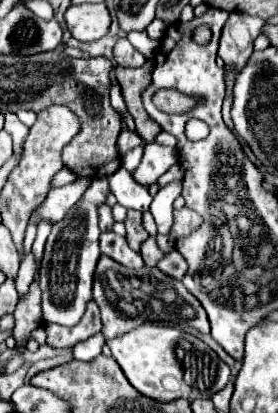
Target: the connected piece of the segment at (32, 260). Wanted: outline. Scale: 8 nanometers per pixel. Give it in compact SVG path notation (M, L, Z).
M28 253L28 255L22 259L20 271L18 271L18 275L16 275L16 289L18 289L18 295L24 295L24 293L26 293L30 281L32 281L34 275L36 275L36 269L38 269L36 257L34 257L34 253Z

